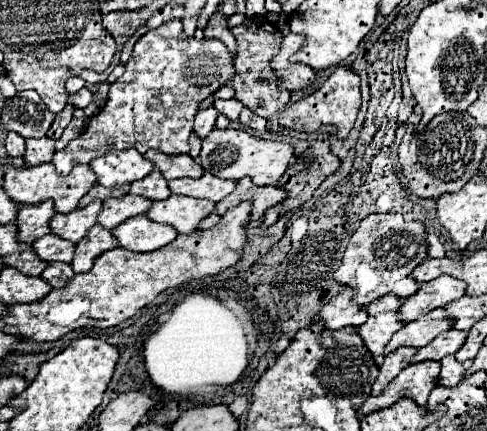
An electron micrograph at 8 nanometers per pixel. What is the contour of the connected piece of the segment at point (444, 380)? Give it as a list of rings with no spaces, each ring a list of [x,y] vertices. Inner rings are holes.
[[[452,354],[444,356],[440,364],[442,364],[442,370],[438,376],[438,384],[442,386],[456,386],[464,378],[464,372],[468,368],[468,364],[460,364]]]

